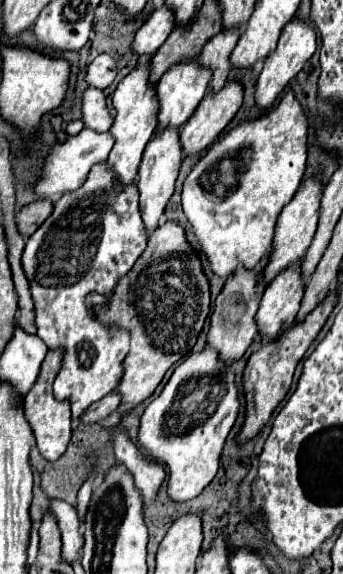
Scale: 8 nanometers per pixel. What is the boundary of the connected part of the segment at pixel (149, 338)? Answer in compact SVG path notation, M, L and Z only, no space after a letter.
M167 221L151 231L147 249L133 269L117 281L111 297L91 293L87 305L107 305L97 317L105 323L129 327L131 349L123 361L125 375L117 389L123 395L123 403L139 405L157 389L169 367L181 361L195 345L211 309L211 291L201 259L189 245L185 229L177 221Z

